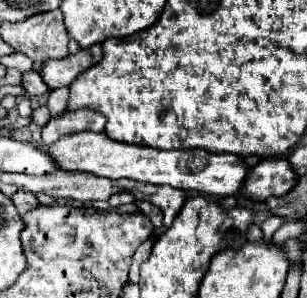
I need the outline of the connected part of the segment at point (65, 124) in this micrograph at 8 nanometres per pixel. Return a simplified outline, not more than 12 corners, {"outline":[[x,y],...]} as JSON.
{"outline":[[93,109],[65,111],[43,127],[43,143],[71,133],[101,133],[105,117]]}

